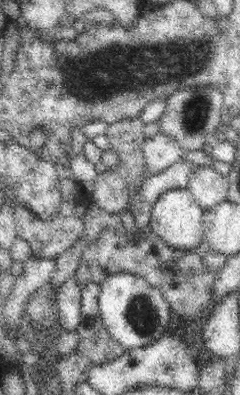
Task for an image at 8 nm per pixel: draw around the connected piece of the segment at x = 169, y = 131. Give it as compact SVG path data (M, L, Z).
M211 87L174 91L174 95L165 105L158 131L173 139L183 152L207 150L204 141L206 137L215 133L216 126L221 122L222 106L223 95Z

